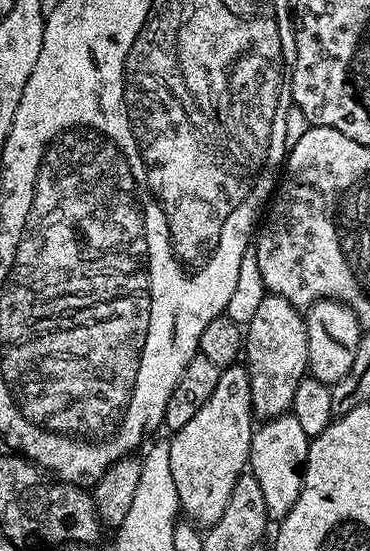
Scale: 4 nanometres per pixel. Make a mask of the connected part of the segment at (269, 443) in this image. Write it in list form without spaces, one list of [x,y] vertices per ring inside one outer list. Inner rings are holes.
[[[291,415],[273,417],[265,420],[264,425],[255,430],[250,443],[248,469],[262,486],[262,495],[266,498],[266,511],[273,522],[280,522],[298,503],[300,489],[304,486],[304,464],[308,458],[309,438],[302,431],[298,419]]]

